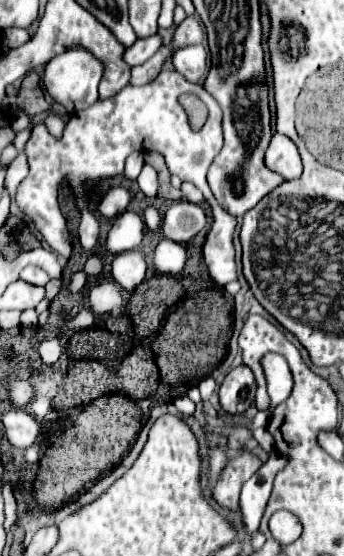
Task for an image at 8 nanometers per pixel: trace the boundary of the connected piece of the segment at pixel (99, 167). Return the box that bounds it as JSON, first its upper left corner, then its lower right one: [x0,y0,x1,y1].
[16,70,238,286]

